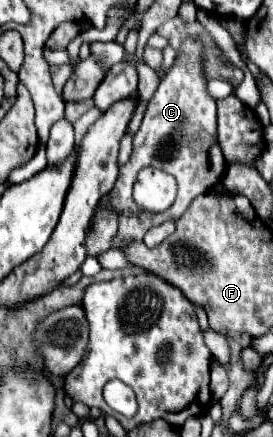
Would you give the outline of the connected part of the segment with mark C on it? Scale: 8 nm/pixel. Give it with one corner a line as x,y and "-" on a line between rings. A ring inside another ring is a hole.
195,38
183,40
173,68
167,72
157,92
149,100
141,128
133,136
131,160
119,170
121,172
115,188
101,200
111,200
113,208
119,212
119,232
113,238
113,248
121,248
131,240
141,242
149,228
159,226
165,220
179,218
197,196
221,184
227,162
223,160
221,148
217,144
217,106
207,92
207,78
203,72
203,46
-
145,166
171,166
171,176
177,180
177,200
165,212
143,210
133,200
133,184
139,170

